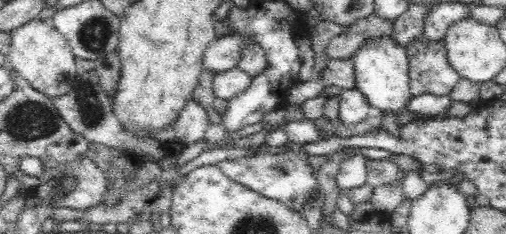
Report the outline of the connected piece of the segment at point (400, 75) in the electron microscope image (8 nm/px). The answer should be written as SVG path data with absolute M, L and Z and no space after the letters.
M392 36L364 40L357 54L352 56L356 89L366 96L367 103L381 112L402 112L413 100L409 90L409 59L407 49L392 40Z

